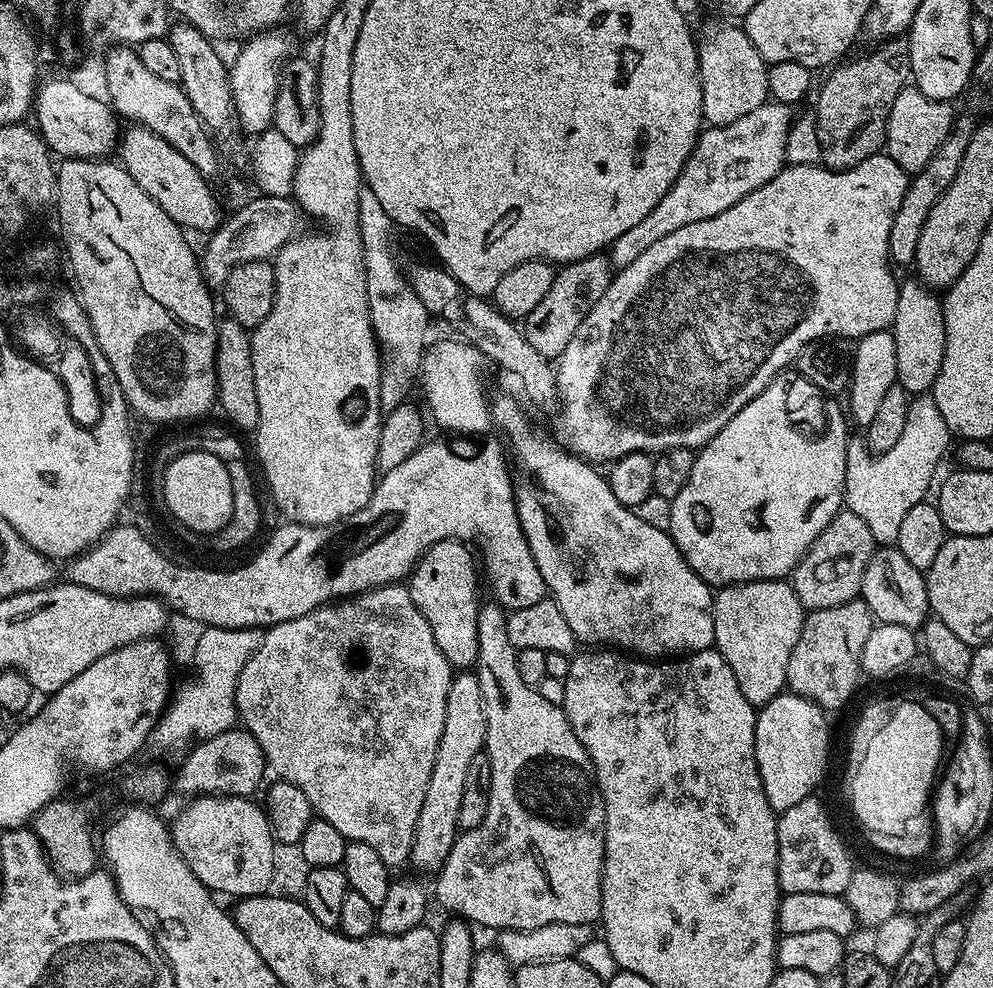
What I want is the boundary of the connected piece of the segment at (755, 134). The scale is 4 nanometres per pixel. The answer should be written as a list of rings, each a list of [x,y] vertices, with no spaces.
[[[769,102],[758,106],[758,110],[750,110],[750,114],[738,118],[738,122],[705,127],[682,174],[678,174],[674,186],[666,190],[662,202],[658,202],[638,226],[630,226],[626,234],[614,238],[606,252],[608,263],[616,270],[630,266],[630,262],[635,262],[649,246],[654,246],[658,238],[666,238],[666,234],[674,234],[674,230],[682,230],[682,226],[714,218],[714,214],[730,210],[734,202],[742,202],[746,194],[770,182],[770,178],[785,167],[786,138],[793,119],[793,105]]]

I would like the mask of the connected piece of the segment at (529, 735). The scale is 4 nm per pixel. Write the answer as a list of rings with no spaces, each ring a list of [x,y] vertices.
[[[495,602],[481,603],[478,610],[478,658],[474,665],[474,671],[478,682],[482,686],[482,702],[486,710],[486,738],[484,746],[489,758],[492,760],[490,770],[490,810],[486,810],[486,818],[482,818],[482,826],[478,826],[469,832],[461,831],[456,837],[454,846],[446,858],[446,862],[435,873],[436,892],[434,888],[434,900],[441,904],[446,911],[452,912],[453,917],[463,918],[469,925],[481,924],[484,928],[496,928],[495,930],[507,930],[527,934],[535,933],[542,926],[551,924],[582,924],[592,926],[600,919],[602,910],[602,866],[604,865],[604,799],[596,785],[596,771],[592,765],[590,754],[578,742],[578,734],[570,726],[563,707],[543,696],[540,688],[531,688],[522,682],[518,675],[517,649],[510,642],[506,634],[506,622],[508,612]]]

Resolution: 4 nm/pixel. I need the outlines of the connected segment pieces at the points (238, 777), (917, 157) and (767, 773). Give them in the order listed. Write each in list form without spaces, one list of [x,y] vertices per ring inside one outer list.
[[[235,726],[224,733],[206,737],[193,743],[187,749],[188,757],[180,764],[180,769],[174,772],[174,788],[185,792],[185,797],[192,798],[197,794],[215,794],[218,796],[255,797],[256,787],[263,785],[266,761],[262,746],[250,734],[247,728]]]
[[[905,86],[898,98],[894,98],[894,106],[890,106],[884,139],[886,155],[898,162],[898,166],[902,166],[904,172],[915,174],[923,170],[930,158],[934,158],[938,146],[942,146],[942,142],[946,142],[946,138],[952,132],[952,107],[949,101],[926,98],[926,94],[922,94],[922,90],[915,86]]]
[[[787,690],[766,702],[756,714],[756,761],[758,774],[762,778],[762,790],[766,790],[766,802],[777,814],[790,810],[797,802],[813,795],[816,787],[824,780],[828,768],[828,720],[825,709],[819,708],[813,700],[797,696]]]

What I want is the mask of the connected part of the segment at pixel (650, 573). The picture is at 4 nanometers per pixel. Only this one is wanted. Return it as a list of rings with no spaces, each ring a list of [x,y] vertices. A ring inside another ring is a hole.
[[[500,396],[491,401],[492,423],[496,428],[500,427],[499,435],[506,441],[507,451],[510,453],[510,464],[514,469],[514,487],[516,490],[516,513],[520,519],[520,525],[524,531],[524,537],[528,543],[528,552],[534,554],[534,562],[544,579],[544,587],[550,593],[551,599],[566,614],[566,622],[570,622],[570,630],[574,630],[577,641],[584,646],[611,646],[616,650],[627,650],[640,658],[679,658],[693,652],[707,652],[715,645],[714,638],[714,614],[712,613],[712,601],[714,592],[710,585],[686,562],[684,555],[678,550],[668,532],[657,530],[654,526],[642,522],[635,510],[622,506],[618,498],[614,498],[614,490],[610,490],[607,479],[595,472],[589,461],[573,456],[565,448],[561,448],[551,435],[548,436],[540,428],[535,428],[528,421],[526,413],[520,409],[520,404],[512,396]]]

